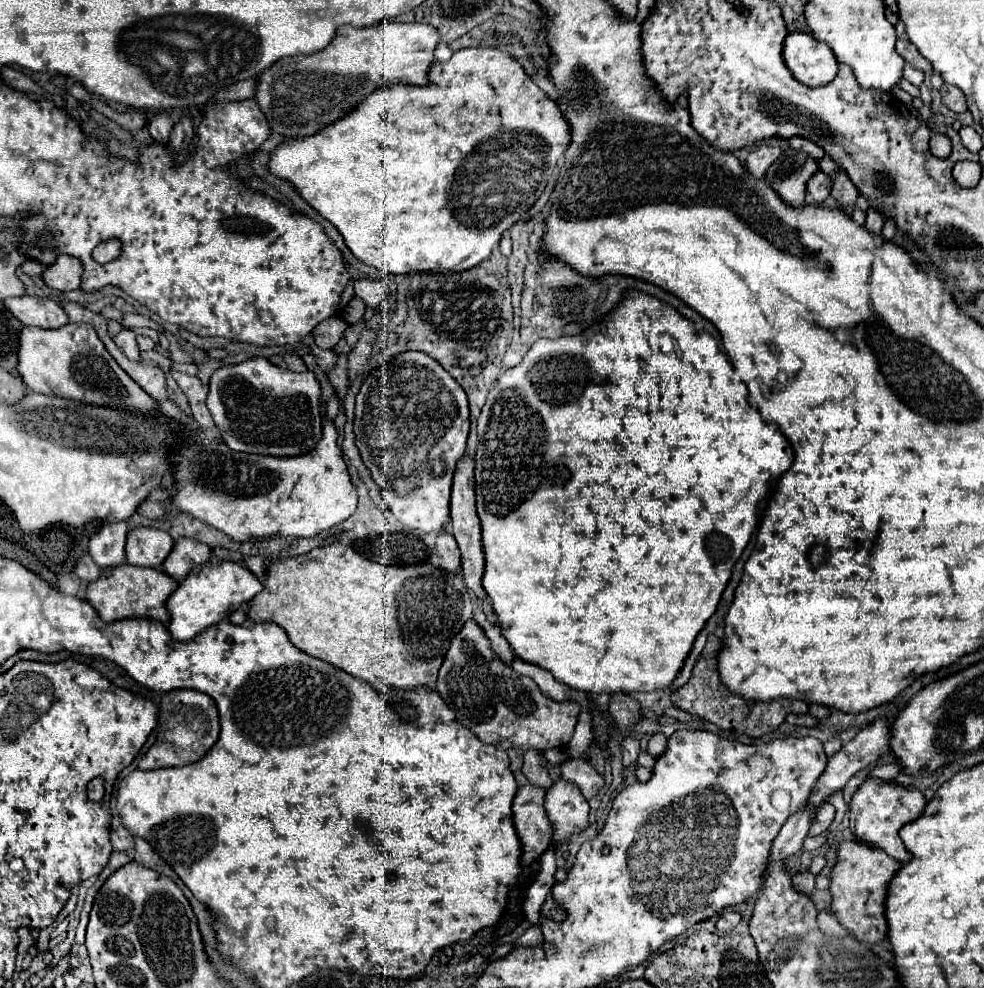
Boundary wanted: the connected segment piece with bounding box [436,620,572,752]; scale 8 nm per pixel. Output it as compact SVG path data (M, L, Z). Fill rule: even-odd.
M472 620L466 622L452 638L444 664L440 666L436 690L456 712L456 718L474 730L482 742L498 744L510 740L524 752L530 748L546 752L552 748L562 748L562 742L572 738L572 732L566 730L566 704L554 702L540 694L534 680L518 676L512 668L508 668L492 652L484 630Z

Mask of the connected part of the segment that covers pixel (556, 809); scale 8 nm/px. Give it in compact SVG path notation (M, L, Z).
M558 780L548 790L544 808L550 818L550 826L554 826L554 844L568 842L572 836L582 834L588 826L590 806L582 792L566 780Z

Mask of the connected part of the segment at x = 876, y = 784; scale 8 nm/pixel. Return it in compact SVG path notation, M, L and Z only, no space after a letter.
M866 778L858 790L854 792L852 800L850 800L850 830L854 832L854 836L870 846L878 846L884 852L888 852L892 858L896 858L898 862L906 862L910 858L910 854L904 850L904 844L898 836L898 830L918 818L924 812L926 806L926 798L920 790L916 788L904 788L900 784L894 782L884 782L880 778Z

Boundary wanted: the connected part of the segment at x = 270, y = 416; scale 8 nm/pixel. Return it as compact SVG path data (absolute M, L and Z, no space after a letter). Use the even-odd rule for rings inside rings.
M266 358L218 368L210 378L208 410L228 448L268 456L300 456L322 438L322 388L314 372L290 372ZM306 398L306 400L292 400Z

